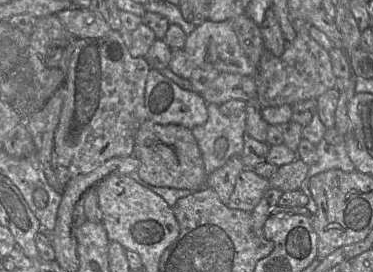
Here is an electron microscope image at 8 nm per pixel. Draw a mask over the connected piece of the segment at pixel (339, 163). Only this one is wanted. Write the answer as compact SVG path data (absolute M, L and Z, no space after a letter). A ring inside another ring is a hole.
M322 139L316 146L316 150L318 161L316 164L309 166L307 176L300 187L300 191L308 198L306 208L313 216L317 211L317 205L309 190L310 179L319 173L329 170L341 170L346 173L352 173L356 170L348 156L345 141L342 144L332 146Z

